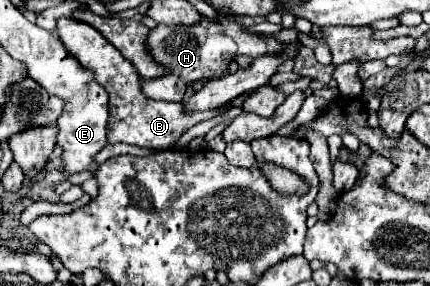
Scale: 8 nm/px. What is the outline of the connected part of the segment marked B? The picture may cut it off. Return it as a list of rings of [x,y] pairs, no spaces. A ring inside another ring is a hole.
[[[59,17],[57,19],[57,33],[65,49],[71,57],[79,61],[83,69],[89,69],[95,73],[97,83],[109,93],[109,121],[107,121],[107,143],[129,143],[139,147],[151,147],[151,149],[171,149],[173,143],[195,123],[213,119],[221,115],[227,107],[243,107],[249,93],[243,93],[241,97],[235,97],[231,103],[225,103],[213,111],[205,113],[183,113],[181,103],[169,103],[169,101],[155,101],[147,99],[141,93],[139,73],[109,45],[109,41],[91,25],[75,19],[75,17]]]

